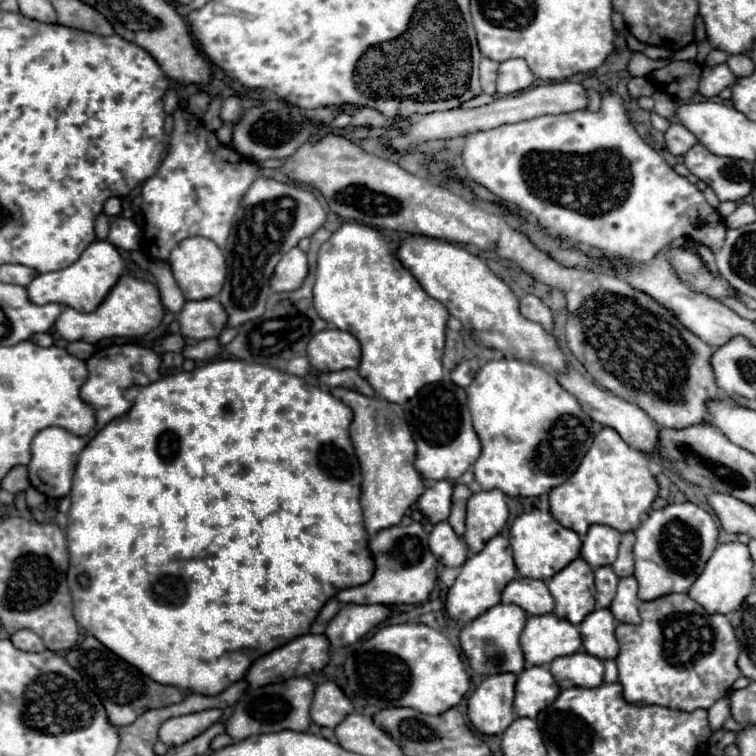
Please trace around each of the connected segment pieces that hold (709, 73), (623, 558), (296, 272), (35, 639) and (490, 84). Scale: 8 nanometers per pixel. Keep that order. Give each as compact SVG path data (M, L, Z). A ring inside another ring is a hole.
M727 63L715 65L715 67L705 67L701 75L701 85L699 93L703 97L715 97L719 95L725 87L731 87L737 81L735 73L727 67Z
M623 533L623 541L619 545L619 555L611 565L617 577L629 577L633 573L633 533Z
M293 247L277 263L273 277L269 279L269 285L273 291L295 291L301 287L305 275L307 275L307 255L299 247Z
M21 629L15 635L11 635L11 641L15 647L19 647L21 651L45 651L45 643L41 641L39 635L35 635L29 629Z
M483 59L481 61L481 85L483 85L483 93L495 95L497 69L499 69L497 61L493 61L493 59Z

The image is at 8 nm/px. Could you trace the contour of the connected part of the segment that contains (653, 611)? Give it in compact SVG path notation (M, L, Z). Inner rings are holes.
M669 593L653 601L641 603L641 623L619 623L615 629L615 637L619 641L619 655L615 657L619 669L619 683L623 685L623 697L629 703L657 703L679 711L709 709L717 699L731 691L731 685L741 675L735 663L739 645L733 627L729 625L729 619L719 613L709 615L687 593Z

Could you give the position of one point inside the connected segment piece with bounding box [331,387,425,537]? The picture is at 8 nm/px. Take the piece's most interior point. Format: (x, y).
(384, 446)

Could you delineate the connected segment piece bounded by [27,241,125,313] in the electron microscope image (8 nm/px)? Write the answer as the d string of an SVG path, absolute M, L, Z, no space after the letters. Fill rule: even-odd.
M93 241L81 253L81 257L69 267L51 271L51 273L39 273L27 285L27 297L35 305L59 303L59 305L73 307L81 313L91 313L105 299L105 293L109 293L109 289L113 287L113 281L117 281L117 277L121 277L123 271L125 271L125 263L119 251L113 245L109 245L109 241Z

